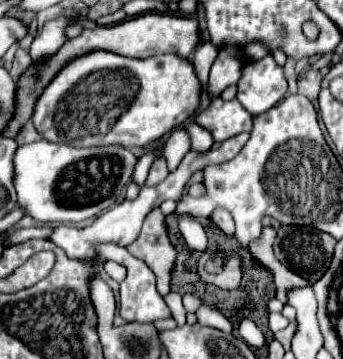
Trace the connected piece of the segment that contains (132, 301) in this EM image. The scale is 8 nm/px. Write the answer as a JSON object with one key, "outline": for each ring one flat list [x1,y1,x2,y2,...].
{"outline":[[101,243,97,247,97,253,103,255,105,259,111,261,119,261,121,265,127,267,127,275,124,281,120,284,119,289,119,315,125,321,137,321,137,323,155,323,159,319,167,319,171,317,171,311,167,307,167,303,163,301,163,297,157,293,155,289,155,275,153,271,147,267,145,261,133,257,131,253,127,253,123,247,113,245,113,243]]}

